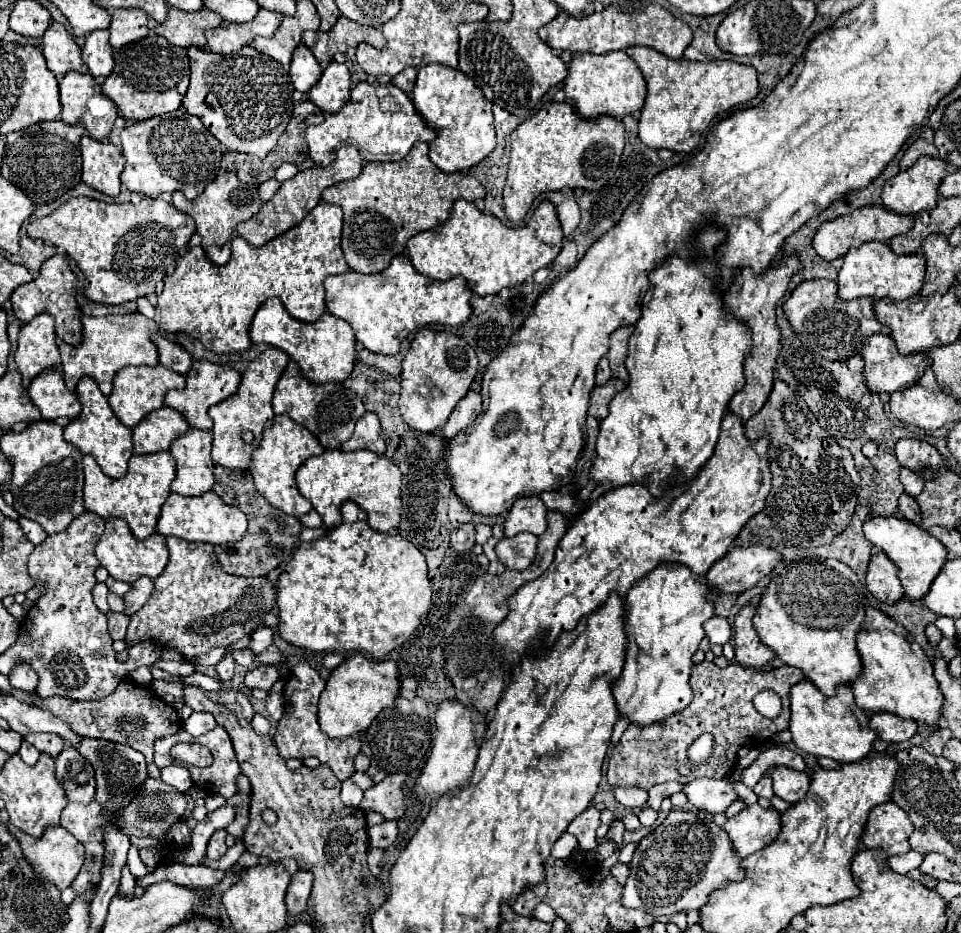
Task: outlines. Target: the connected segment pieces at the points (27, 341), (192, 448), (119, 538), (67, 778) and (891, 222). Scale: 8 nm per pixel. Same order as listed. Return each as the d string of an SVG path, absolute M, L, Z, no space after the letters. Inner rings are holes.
M41 313L33 321L25 323L19 331L19 347L15 351L15 363L19 373L23 375L23 385L27 387L33 381L33 377L37 377L47 367L59 361L61 359L57 349L53 317Z
M189 429L189 433L177 437L171 443L171 455L177 461L175 479L171 491L179 495L203 495L213 483L213 461L211 461L211 431Z
M109 519L105 523L103 535L99 537L99 541L95 545L95 557L109 571L109 575L113 579L133 583L133 581L137 581L143 575L147 575L151 579L161 575L165 565L167 565L167 561L169 561L169 551L167 551L167 543L165 543L163 535L153 533L145 541L139 541L139 539L133 537L133 533L129 531L129 525L123 519Z
M67 745L59 757L55 759L57 767L57 779L61 787L67 793L69 803L91 803L95 797L95 779L93 779L93 767L87 763L85 757L77 753L77 749L71 749Z
M883 205L859 207L859 209L851 211L849 215L837 217L835 221L821 223L821 227L817 229L817 233L813 237L813 249L825 261L833 261L837 257L843 257L843 253L847 253L851 247L861 247L867 241L883 241L883 243L887 243L895 235L907 233L911 229L911 225L913 225L913 219L911 217L899 215L899 213L893 213L893 211L887 211Z

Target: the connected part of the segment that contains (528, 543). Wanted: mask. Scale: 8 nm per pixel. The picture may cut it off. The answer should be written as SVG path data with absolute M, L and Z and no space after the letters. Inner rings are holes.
M519 533L515 537L503 537L497 543L495 553L497 553L499 561L507 569L523 571L535 559L535 553L537 553L537 537L531 535L531 533Z

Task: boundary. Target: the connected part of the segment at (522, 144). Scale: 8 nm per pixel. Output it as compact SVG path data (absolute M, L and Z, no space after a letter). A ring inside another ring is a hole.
M549 101L545 103L531 119L523 121L513 133L511 133L511 161L509 161L509 175L507 183L503 187L503 203L505 203L505 215L513 221L519 223L525 213L529 211L533 199L545 191L563 191L565 187L571 189L601 189L607 185L607 181L615 175L617 165L621 161L625 145L625 131L623 123L617 121L615 117L601 115L597 119L583 119L579 113L569 103L557 103Z

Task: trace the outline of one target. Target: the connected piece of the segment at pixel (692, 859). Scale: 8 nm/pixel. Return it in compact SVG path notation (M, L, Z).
M673 809L669 811L669 815L661 825L657 825L649 835L645 835L639 841L635 855L631 859L631 873L623 891L623 905L643 909L645 913L651 913L655 917L673 915L677 911L687 911L687 909L699 909L707 903L711 891L731 881L741 881L747 875L741 861L743 859L731 849L731 839L727 837L723 827L709 823L709 819L701 819L693 811Z

